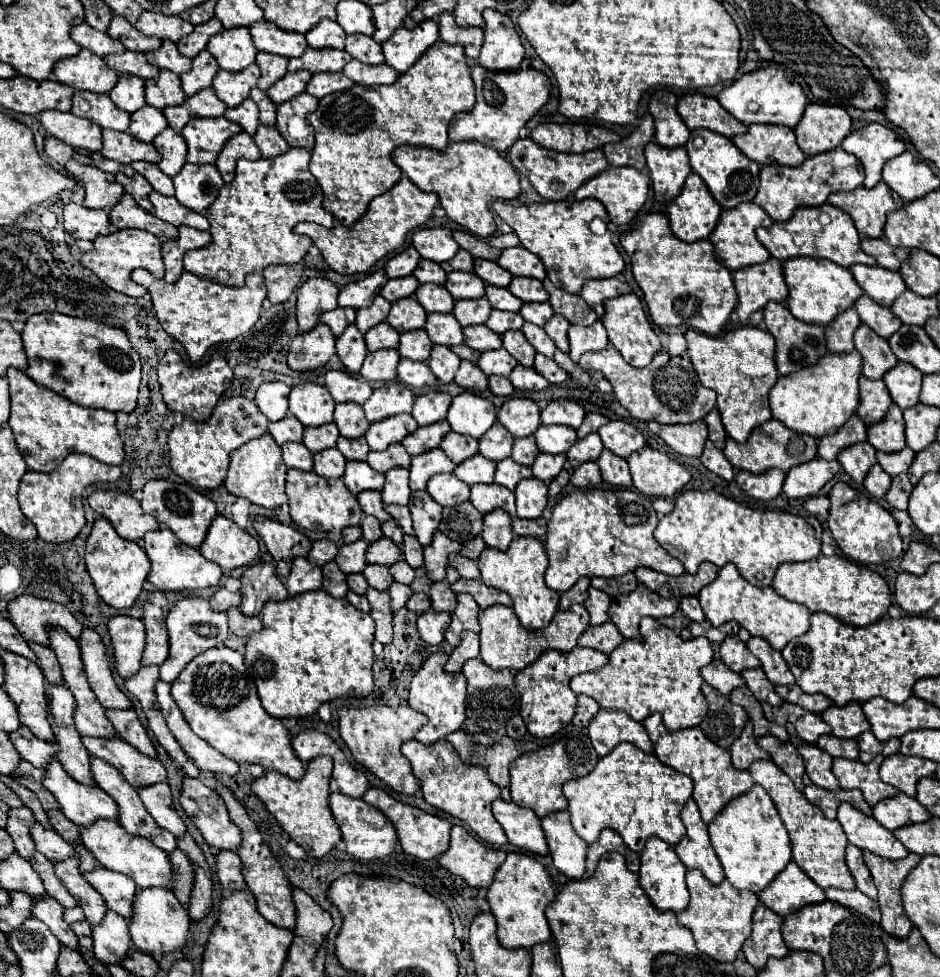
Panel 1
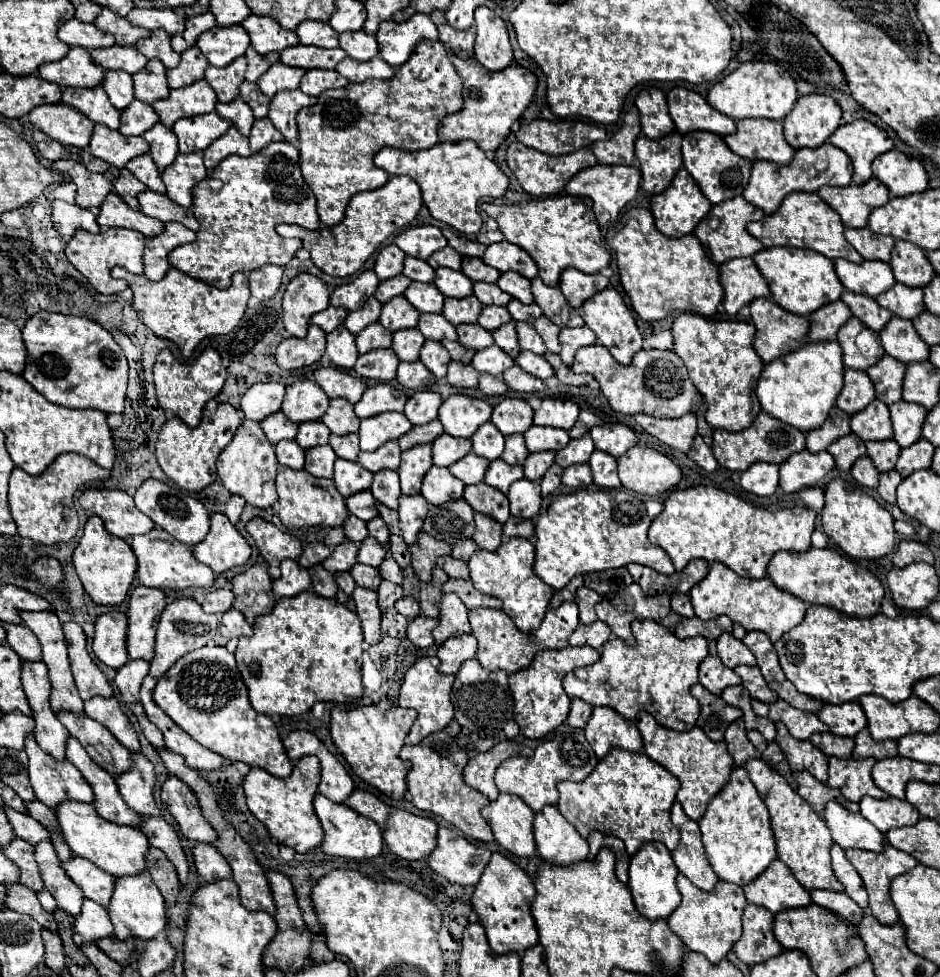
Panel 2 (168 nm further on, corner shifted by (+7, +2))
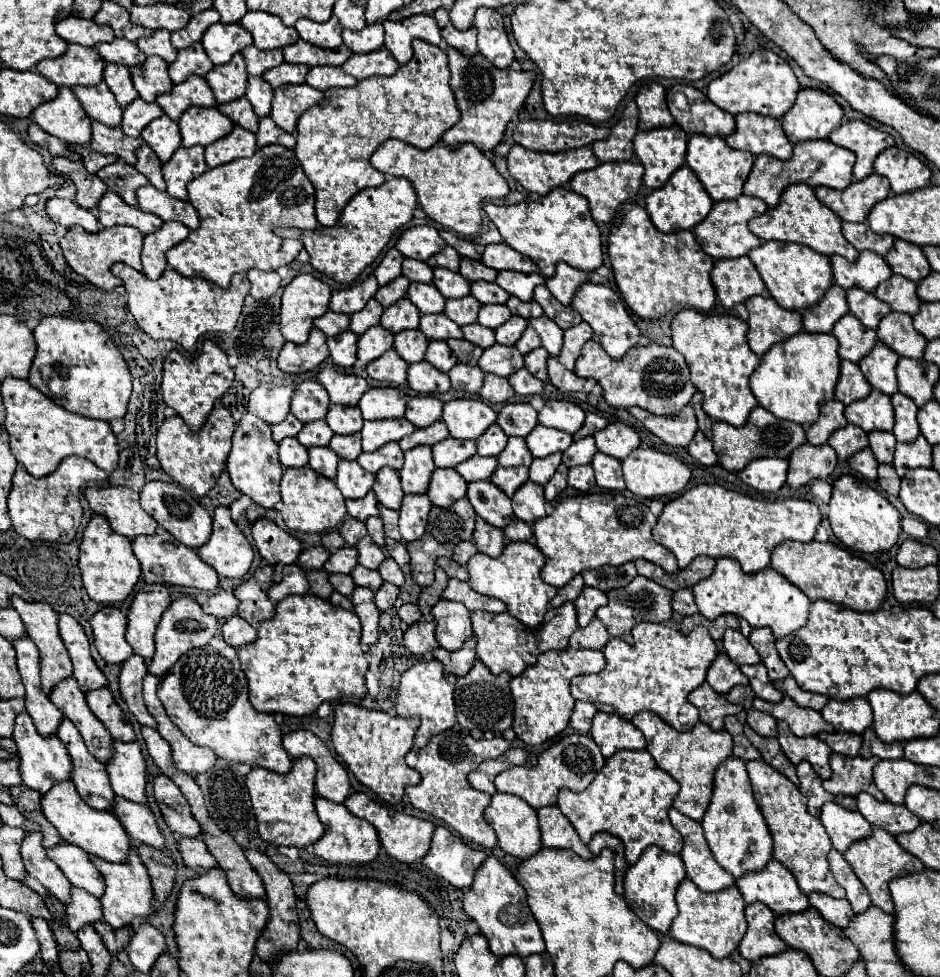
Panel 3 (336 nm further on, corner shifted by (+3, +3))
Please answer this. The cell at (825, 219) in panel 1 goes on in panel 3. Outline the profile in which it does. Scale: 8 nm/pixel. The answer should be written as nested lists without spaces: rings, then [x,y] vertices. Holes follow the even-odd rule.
[[[794,184],[784,190],[780,204],[768,212],[764,212],[758,218],[752,218],[748,222],[748,228],[760,238],[760,240],[778,240],[778,242],[796,242],[814,248],[816,252],[824,256],[844,256],[850,262],[858,260],[858,250],[844,238],[842,234],[842,220],[826,208],[814,194],[814,190],[806,184]]]

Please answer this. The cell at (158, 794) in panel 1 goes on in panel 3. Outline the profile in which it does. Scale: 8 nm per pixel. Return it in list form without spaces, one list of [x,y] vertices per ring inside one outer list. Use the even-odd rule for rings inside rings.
[[[114,742],[114,756],[106,764],[112,790],[132,802],[146,804],[146,762],[138,742]]]

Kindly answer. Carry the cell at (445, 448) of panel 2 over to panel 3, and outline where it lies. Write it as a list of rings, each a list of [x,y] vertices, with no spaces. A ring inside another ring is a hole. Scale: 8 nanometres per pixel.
[[[446,438],[438,444],[434,444],[432,450],[434,450],[434,464],[438,468],[454,468],[460,462],[464,462],[476,454],[476,442]]]

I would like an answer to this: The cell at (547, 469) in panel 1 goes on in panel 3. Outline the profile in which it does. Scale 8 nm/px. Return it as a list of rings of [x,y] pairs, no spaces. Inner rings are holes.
[[[558,452],[548,458],[534,458],[530,466],[530,480],[536,484],[546,484],[546,480],[550,480],[550,476],[556,472],[560,462],[562,462],[562,454]]]

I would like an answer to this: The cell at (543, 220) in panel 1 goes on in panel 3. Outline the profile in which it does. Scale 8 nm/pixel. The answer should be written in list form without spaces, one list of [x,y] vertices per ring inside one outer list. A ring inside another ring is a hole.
[[[560,186],[542,198],[526,200],[514,206],[484,204],[484,212],[500,230],[502,240],[514,250],[532,258],[538,264],[540,274],[546,278],[554,276],[558,262],[568,262],[570,266],[580,268],[584,272],[594,272],[602,266],[604,254],[600,228],[590,216],[588,200],[568,188]]]

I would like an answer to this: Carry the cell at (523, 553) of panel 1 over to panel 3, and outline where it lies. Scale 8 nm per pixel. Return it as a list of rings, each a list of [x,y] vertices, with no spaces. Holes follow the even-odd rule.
[[[508,542],[498,558],[490,558],[478,552],[466,564],[470,572],[470,586],[480,594],[502,600],[508,612],[528,628],[536,628],[544,622],[548,604],[556,596],[556,588],[540,578],[542,566],[544,566],[544,554],[530,542]]]

